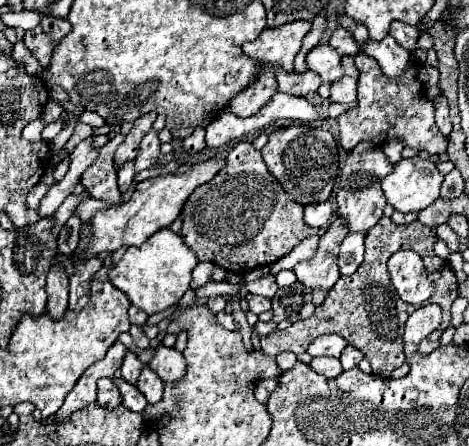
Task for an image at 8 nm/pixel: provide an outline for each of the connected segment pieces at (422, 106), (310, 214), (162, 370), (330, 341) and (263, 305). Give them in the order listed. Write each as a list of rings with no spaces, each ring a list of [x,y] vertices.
[[[354,56],[354,64],[360,70],[358,78],[358,106],[338,116],[340,142],[344,150],[356,148],[360,142],[370,142],[382,146],[390,140],[402,140],[404,146],[426,150],[432,156],[446,152],[448,140],[440,136],[434,124],[434,104],[424,96],[424,84],[418,80],[418,64],[412,62],[402,76],[388,78],[376,60],[370,56]]]
[[[320,202],[320,204],[308,204],[304,208],[304,222],[312,228],[322,228],[330,222],[334,210],[330,202]]]
[[[156,346],[154,356],[148,362],[148,368],[156,372],[164,382],[174,382],[178,376],[184,374],[186,360],[176,348],[166,348],[166,346]]]
[[[322,334],[318,336],[310,346],[308,346],[308,352],[312,356],[340,356],[340,352],[344,350],[348,342],[342,338],[342,336],[336,336],[336,334]]]
[[[246,294],[246,302],[250,306],[250,310],[254,314],[262,314],[266,310],[270,310],[270,300],[264,296],[256,296],[256,294]]]

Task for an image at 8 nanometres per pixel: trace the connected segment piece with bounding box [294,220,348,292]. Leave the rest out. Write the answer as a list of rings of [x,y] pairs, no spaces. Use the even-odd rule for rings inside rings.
[[[334,220],[328,230],[320,236],[318,248],[310,260],[302,260],[294,266],[296,278],[312,288],[312,290],[330,290],[336,280],[340,278],[340,270],[336,266],[338,260],[338,248],[348,232],[344,232],[344,224],[340,220]]]

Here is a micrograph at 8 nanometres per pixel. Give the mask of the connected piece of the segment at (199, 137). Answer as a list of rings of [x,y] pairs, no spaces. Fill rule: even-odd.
[[[196,128],[188,138],[184,138],[186,152],[200,152],[206,146],[204,142],[204,128]]]

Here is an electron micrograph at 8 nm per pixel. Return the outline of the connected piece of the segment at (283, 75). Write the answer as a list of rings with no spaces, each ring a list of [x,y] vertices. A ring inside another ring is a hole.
[[[280,70],[278,72],[278,86],[280,86],[280,92],[286,92],[286,94],[294,94],[294,96],[304,96],[312,90],[318,90],[318,86],[322,84],[322,80],[316,76],[316,72],[304,72],[304,74],[298,74],[298,72],[284,72]]]

